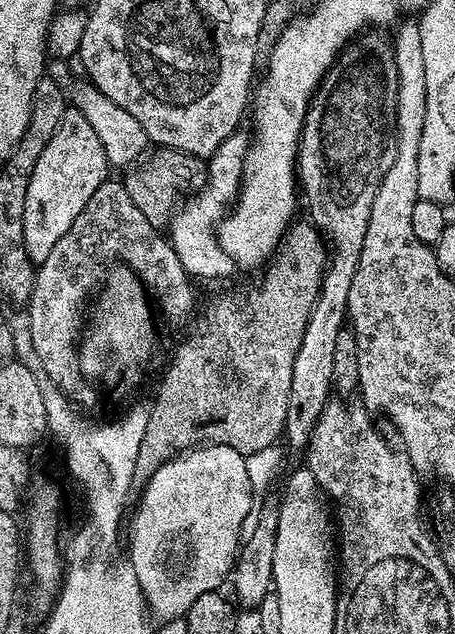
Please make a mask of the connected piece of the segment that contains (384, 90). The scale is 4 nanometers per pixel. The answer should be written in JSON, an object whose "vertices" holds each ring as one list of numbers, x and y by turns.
{"vertices":[[378,30,360,33,339,53,335,64,325,73,319,90,311,99,303,122,303,134,299,136,297,179,301,191,307,194,311,209,310,222,320,228,329,244,329,258,323,272,323,284,313,313,309,313,309,325,301,337,301,349,297,349,297,361,293,361,293,385,289,389,289,413,285,417,285,443,291,447,306,448,309,437,333,395,333,352,336,351,337,333,348,322,347,302,349,285,353,285,353,273,361,257,361,245,365,245,365,229,369,229,369,213,373,210,373,197,393,165,395,156,395,106,397,105,397,65,395,49,390,38]]}

